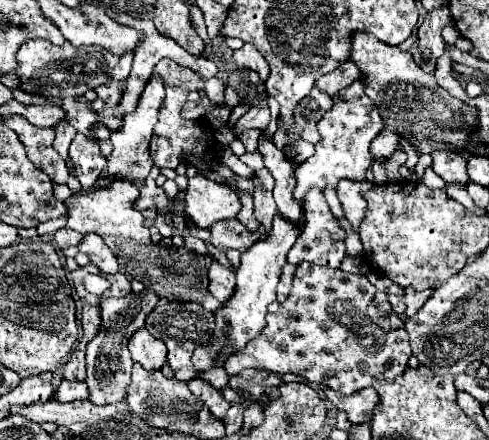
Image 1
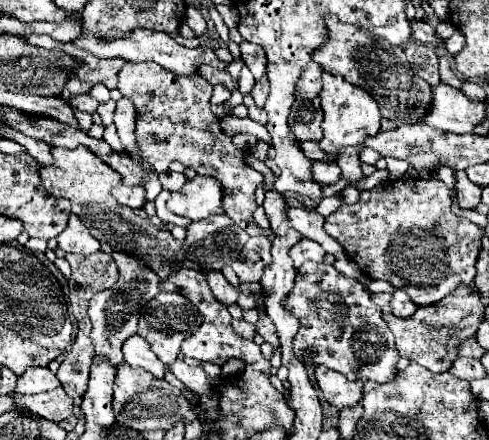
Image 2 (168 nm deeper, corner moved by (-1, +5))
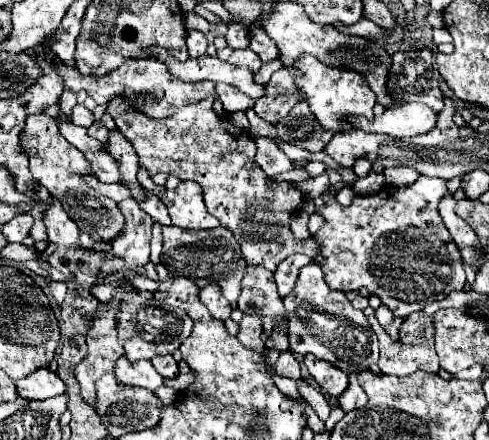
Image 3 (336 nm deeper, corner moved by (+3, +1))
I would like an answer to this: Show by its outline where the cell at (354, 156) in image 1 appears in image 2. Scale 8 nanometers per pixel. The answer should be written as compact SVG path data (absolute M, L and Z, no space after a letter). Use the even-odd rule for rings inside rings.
M323 73L323 87L319 93L321 109L323 109L323 139L319 141L319 147L329 155L329 159L337 159L337 149L341 145L361 145L367 135L373 135L379 131L381 111L377 107L377 101L365 93L365 89L357 85L349 85L343 77Z

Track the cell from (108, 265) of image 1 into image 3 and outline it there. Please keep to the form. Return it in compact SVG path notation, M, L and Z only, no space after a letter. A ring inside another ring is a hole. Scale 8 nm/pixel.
M53 201L53 205L49 207L49 211L45 213L45 227L47 227L47 235L49 241L55 243L57 247L63 249L83 249L81 241L79 241L79 227L69 219L69 215L63 211L59 201Z

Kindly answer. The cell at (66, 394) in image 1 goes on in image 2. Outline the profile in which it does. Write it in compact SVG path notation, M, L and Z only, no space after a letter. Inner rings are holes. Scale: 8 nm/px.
M61 387L47 391L47 393L39 393L39 395L11 393L9 397L13 399L13 405L17 409L45 417L45 419L51 419L55 423L73 415L73 399L69 395L65 395L65 391Z

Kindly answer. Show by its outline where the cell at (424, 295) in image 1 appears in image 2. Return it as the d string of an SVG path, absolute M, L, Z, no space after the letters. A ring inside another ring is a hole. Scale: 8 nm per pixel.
M395 289L393 299L391 299L391 313L401 319L411 319L415 311L417 311L417 307L413 307L413 303L409 301L409 295Z

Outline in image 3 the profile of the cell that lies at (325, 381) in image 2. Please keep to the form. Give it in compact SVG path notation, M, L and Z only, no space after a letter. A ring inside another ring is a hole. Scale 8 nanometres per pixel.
M309 355L305 357L305 367L309 369L309 375L317 381L321 391L329 397L339 397L349 387L349 377L337 367L329 365L327 361L319 361L313 355Z

